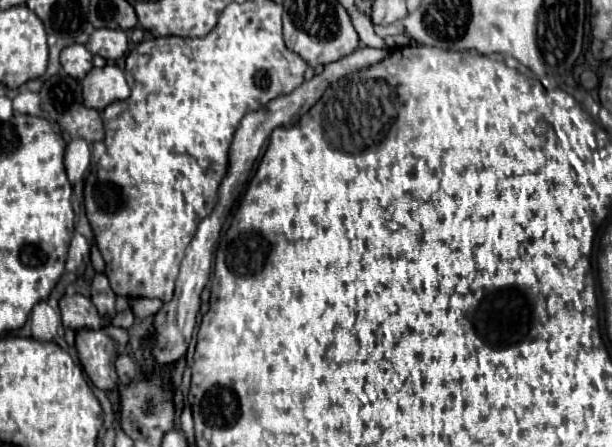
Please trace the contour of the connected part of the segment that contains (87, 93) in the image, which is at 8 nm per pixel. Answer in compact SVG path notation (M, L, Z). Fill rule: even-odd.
M106 65L102 69L92 67L90 73L82 79L82 97L84 105L102 111L106 105L126 99L130 87L124 73L116 65Z

